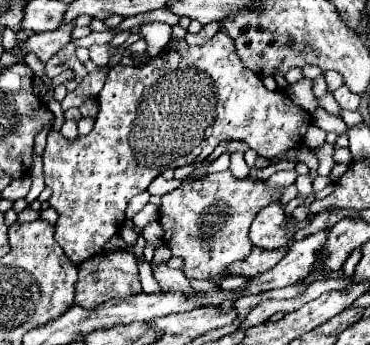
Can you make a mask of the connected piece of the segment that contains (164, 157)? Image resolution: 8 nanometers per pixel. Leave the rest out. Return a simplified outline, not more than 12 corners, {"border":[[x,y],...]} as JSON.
{"border":[[219,31],[111,67],[93,131],[51,129],[55,241],[75,265],[129,199],[225,139],[277,157],[311,115]]}

